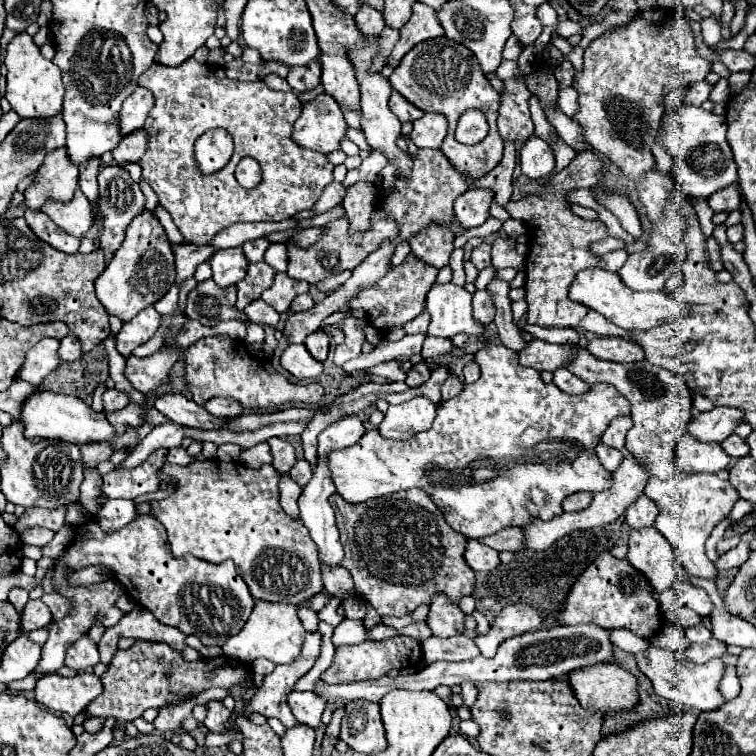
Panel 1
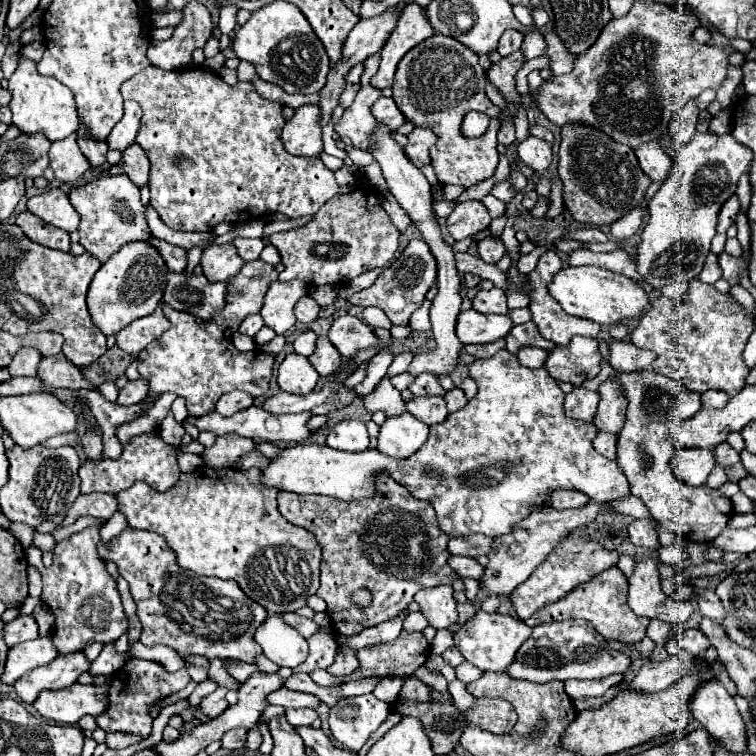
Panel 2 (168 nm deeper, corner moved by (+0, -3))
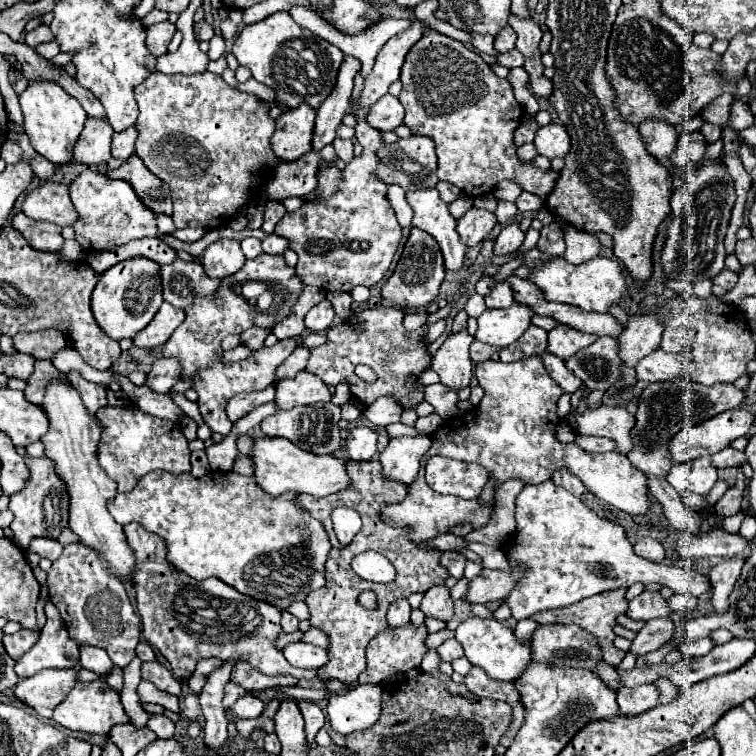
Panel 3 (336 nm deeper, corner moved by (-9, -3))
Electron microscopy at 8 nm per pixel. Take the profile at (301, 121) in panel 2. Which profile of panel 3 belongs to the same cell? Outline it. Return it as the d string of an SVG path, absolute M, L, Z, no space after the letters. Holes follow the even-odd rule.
M298 106L276 118L276 130L270 138L270 146L278 160L292 162L310 152L314 114L316 110L310 110L310 106Z

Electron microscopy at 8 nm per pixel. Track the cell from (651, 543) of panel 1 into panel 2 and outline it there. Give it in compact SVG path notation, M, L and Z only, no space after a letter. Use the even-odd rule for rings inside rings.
M645 556L635 564L629 576L629 608L637 614L650 619L663 620L671 626L685 624L693 614L689 600L674 601L663 594L659 578L659 562L653 556Z

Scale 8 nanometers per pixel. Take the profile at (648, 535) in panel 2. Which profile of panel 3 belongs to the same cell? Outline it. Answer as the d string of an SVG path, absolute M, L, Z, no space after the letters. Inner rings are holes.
M642 538L640 542L634 544L634 552L640 556L640 558L646 558L650 562L662 562L664 560L664 548L660 542L656 542L654 538Z

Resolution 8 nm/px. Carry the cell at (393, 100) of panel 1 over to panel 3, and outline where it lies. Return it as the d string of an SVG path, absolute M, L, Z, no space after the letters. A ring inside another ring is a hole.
M386 94L370 108L366 122L376 130L394 130L396 126L402 124L402 118L404 106L400 104L400 100L392 94Z

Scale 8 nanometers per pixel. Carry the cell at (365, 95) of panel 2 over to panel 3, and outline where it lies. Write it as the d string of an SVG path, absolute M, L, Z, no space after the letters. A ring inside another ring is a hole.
M366 110L356 114L356 140L364 146L364 152L346 164L336 194L326 200L304 202L296 212L286 212L274 230L274 234L284 236L298 254L296 274L302 282L324 292L350 292L358 284L368 288L378 284L386 276L402 238L402 228L388 202L388 188L372 174L378 166L376 150L384 146L384 142L380 130L366 126L366 114Z

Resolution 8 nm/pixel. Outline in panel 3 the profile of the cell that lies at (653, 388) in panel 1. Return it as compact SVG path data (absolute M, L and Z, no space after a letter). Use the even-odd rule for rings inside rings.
M690 378L650 384L648 388L644 388L642 398L638 398L638 416L636 416L636 426L632 430L634 448L628 454L628 460L644 474L658 474L664 478L672 468L670 454L666 454L666 442L674 434L678 434L678 430L704 422L730 408L738 408L744 402L744 398L746 398L744 392L738 390L734 384L704 386Z

